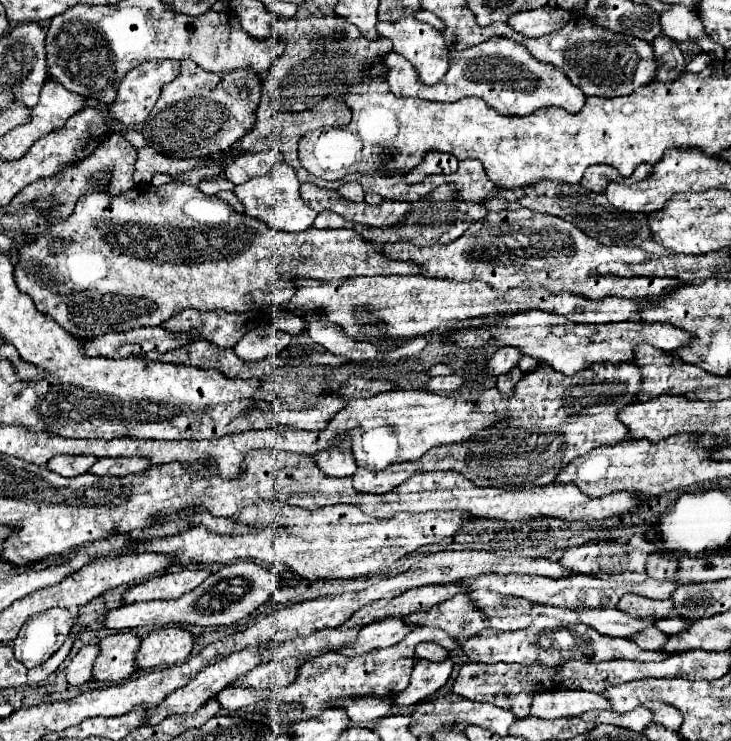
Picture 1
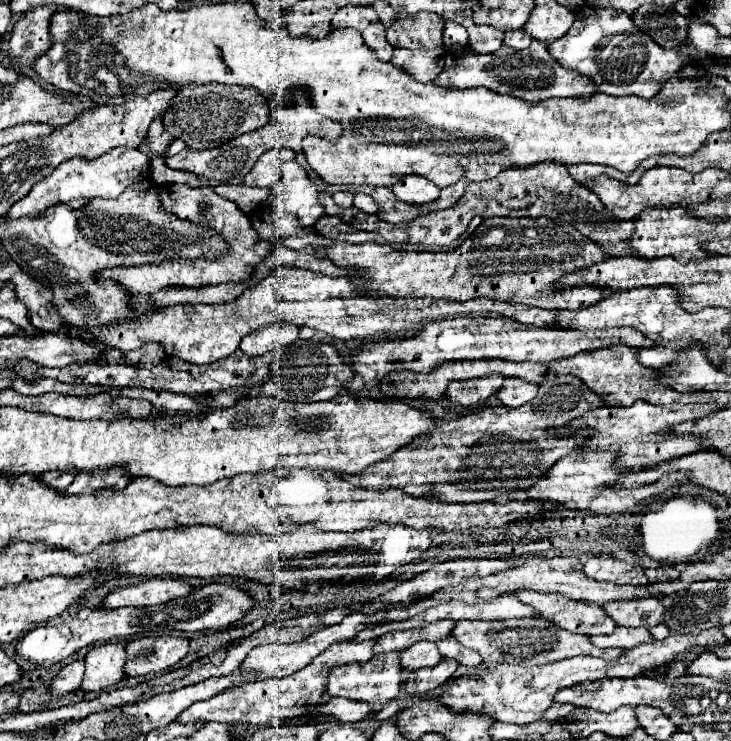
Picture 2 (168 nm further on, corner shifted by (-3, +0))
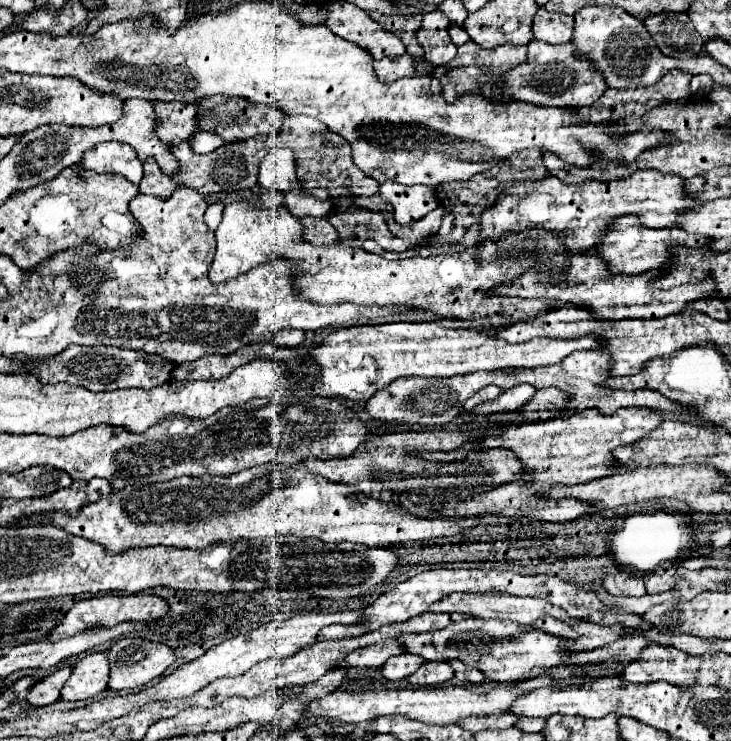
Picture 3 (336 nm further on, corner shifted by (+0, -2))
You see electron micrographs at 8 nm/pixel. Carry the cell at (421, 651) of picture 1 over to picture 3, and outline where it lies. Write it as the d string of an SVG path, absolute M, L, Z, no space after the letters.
M404 653L404 655L398 655L398 657L390 657L380 671L386 679L398 681L398 679L404 679L410 673L418 671L422 665L424 665L422 657L416 657L412 653Z

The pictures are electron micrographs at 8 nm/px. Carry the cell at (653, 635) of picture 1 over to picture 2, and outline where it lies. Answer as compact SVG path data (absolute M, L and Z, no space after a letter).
M617 627L609 635L599 637L599 647L619 647L619 649L631 649L639 643L653 641L647 627Z

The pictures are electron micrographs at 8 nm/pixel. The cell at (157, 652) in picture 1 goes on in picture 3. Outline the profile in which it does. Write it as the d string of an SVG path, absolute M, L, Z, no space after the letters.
M128 635L128 637L122 637L112 643L112 647L108 651L108 659L110 659L108 687L120 691L120 689L140 689L142 685L152 683L174 663L176 655L164 643L154 643L154 641L146 641L138 635Z

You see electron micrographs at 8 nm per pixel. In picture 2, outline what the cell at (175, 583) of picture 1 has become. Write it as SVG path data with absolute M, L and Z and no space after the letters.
M149 579L139 585L119 587L111 591L101 609L119 609L119 607L149 607L149 605L163 605L173 599L185 597L191 587L181 579Z

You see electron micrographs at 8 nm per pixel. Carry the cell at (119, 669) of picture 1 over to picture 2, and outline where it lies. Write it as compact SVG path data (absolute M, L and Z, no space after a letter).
M125 643L95 645L85 655L85 677L81 681L81 691L103 691L117 685L125 677L125 659Z

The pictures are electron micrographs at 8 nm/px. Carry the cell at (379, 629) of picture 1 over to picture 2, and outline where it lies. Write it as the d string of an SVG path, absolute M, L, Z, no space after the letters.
M343 641L331 645L323 655L319 655L309 667L283 677L283 679L261 679L243 685L235 685L233 689L223 691L223 695L215 695L207 701L197 701L187 707L177 721L179 723L197 723L197 721L223 721L223 723L251 723L251 725L279 725L281 719L287 719L287 713L295 705L319 705L323 693L327 691L327 675L331 667L359 663L373 657L375 641Z

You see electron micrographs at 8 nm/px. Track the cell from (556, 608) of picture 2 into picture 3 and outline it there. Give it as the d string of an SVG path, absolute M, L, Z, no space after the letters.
M452 593L452 595L440 599L438 603L434 603L434 605L430 607L430 611L434 611L434 613L436 613L436 611L442 611L442 613L464 613L464 615L474 615L474 617L480 617L480 619L508 619L508 621L516 621L516 623L522 623L522 625L532 625L532 621L536 621L545 615L566 621L566 623L570 623L570 625L578 625L578 623L580 623L580 619L570 617L565 610L551 605L551 603L545 599L520 597L510 595L510 593L484 593L484 595Z

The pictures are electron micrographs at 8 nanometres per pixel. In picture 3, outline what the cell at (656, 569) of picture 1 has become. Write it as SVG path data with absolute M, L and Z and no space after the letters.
M650 575L648 577L648 591L650 593L658 593L658 591L668 591L672 589L674 585L674 579L670 575Z

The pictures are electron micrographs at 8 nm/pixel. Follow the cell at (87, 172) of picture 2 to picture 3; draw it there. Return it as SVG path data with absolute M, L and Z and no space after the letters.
M116 141L100 143L94 149L88 149L80 159L80 167L94 173L118 173L134 185L142 179L142 161L136 151L130 145Z

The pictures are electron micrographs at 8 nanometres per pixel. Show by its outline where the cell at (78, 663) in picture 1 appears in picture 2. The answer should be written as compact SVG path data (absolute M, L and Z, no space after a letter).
M77 659L77 661L65 665L65 667L51 679L51 685L49 685L51 695L61 697L61 695L67 695L67 693L77 691L77 689L79 689L79 683L81 683L81 679L83 679L83 671L85 671L85 661L83 661L83 659Z

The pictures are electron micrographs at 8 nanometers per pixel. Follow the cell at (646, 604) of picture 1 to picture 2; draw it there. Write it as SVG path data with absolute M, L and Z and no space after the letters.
M639 599L639 601L621 601L621 603L607 603L605 613L619 625L631 627L653 627L663 623L663 605L661 599Z

